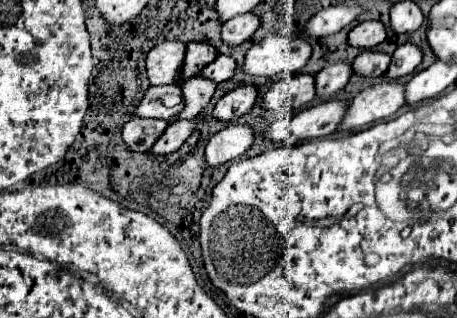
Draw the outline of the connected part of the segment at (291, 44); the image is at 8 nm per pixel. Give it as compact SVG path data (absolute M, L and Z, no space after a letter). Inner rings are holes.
M269 34L261 42L253 44L253 48L249 48L241 70L249 76L263 76L263 78L281 76L289 80L291 76L301 72L301 68L307 64L309 58L311 58L311 44L307 40L301 38L291 40Z

